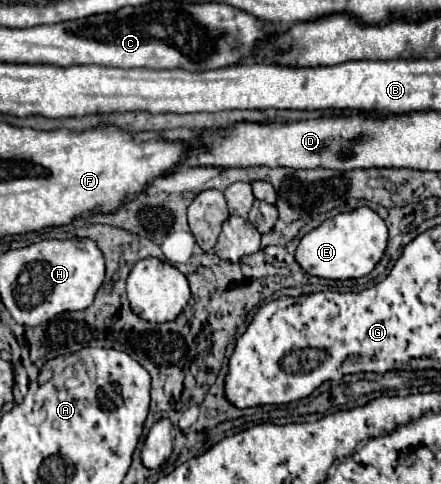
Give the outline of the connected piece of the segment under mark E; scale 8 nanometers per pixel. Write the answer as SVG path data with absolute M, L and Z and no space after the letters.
M364 205L352 211L338 213L306 233L298 243L296 261L306 273L322 279L358 279L368 275L382 259L386 241L388 227L384 219Z

